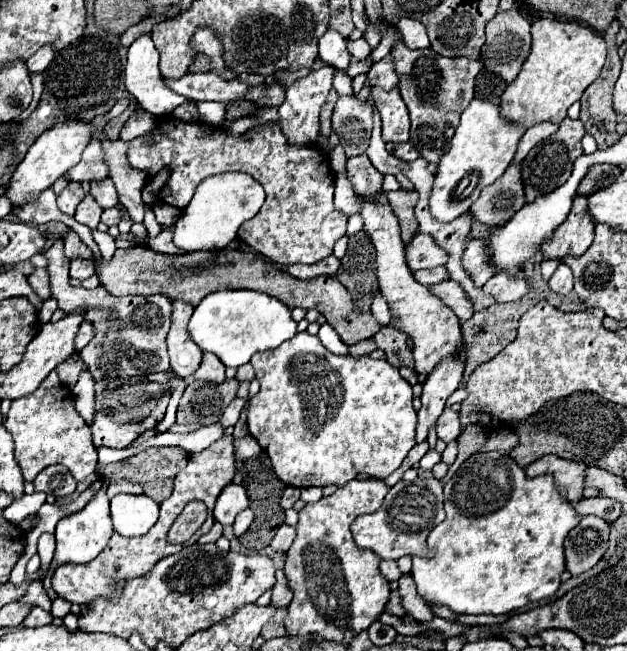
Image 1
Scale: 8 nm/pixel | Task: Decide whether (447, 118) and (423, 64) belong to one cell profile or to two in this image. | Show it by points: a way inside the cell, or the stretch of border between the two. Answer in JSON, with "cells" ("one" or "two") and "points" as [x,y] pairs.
{"cells":"one","points":[[424,94]]}

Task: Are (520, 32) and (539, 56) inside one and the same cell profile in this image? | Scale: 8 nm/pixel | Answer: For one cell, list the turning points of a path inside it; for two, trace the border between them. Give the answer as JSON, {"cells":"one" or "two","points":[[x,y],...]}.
{"cells":"two","points":[[507,84],[512,83],[516,79],[518,73],[522,70],[524,61],[526,61],[530,54],[532,20]]}

